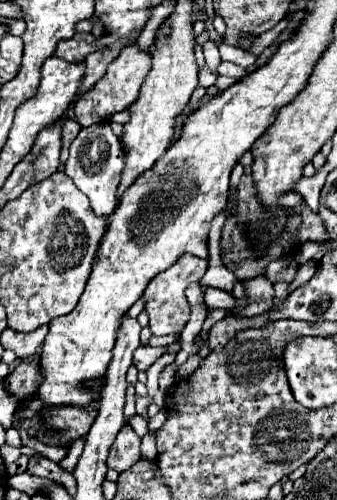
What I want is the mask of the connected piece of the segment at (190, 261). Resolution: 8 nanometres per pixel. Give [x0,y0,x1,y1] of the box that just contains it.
[144,254,208,336]

